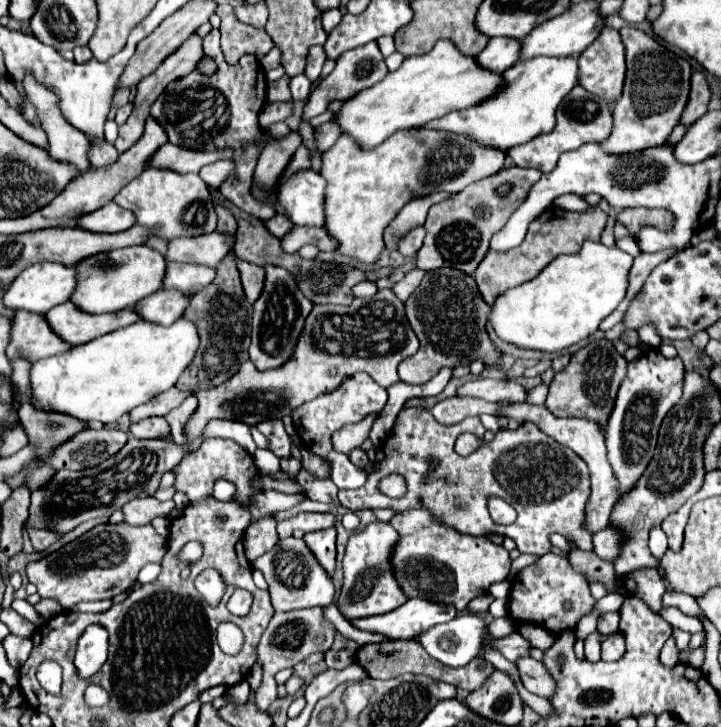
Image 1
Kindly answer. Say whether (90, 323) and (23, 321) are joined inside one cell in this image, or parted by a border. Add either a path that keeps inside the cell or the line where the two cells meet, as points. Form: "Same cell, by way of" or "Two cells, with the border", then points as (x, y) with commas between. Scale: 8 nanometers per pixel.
Two cells, with the border (45, 315), (49, 325), (52, 327), (53, 333), (58, 334), (61, 339), (69, 342), (71, 347)

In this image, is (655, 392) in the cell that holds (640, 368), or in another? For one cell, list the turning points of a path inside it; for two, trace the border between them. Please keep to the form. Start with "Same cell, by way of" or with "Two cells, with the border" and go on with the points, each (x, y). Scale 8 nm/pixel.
Same cell, by way of (653, 379)

